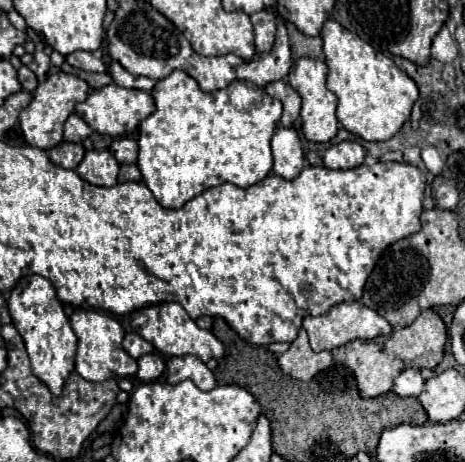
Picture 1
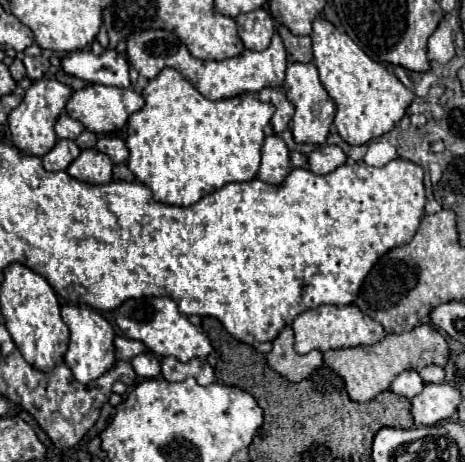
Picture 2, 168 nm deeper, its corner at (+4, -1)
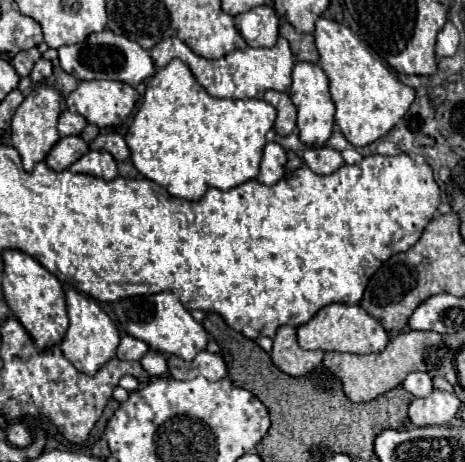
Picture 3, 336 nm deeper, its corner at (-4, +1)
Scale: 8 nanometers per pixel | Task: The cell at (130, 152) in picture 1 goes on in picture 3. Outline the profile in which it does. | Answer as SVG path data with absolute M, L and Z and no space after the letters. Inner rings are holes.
M106 132L106 134L100 134L98 138L94 138L90 142L90 148L92 150L104 150L104 152L110 152L114 156L114 160L128 160L130 156L130 150L124 142L124 138L116 132Z

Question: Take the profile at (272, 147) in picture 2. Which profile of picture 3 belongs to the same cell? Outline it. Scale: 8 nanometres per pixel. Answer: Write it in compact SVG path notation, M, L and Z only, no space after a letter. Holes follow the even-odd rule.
M268 142L262 152L262 162L260 162L260 172L258 172L258 182L272 186L284 176L284 166L286 166L286 152L282 146L276 142Z

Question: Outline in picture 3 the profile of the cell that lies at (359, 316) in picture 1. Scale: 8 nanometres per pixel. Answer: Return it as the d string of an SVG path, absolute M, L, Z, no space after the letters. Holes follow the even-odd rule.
M328 304L324 306L310 322L296 328L298 344L304 350L334 350L334 352L352 352L352 354L370 354L382 352L388 344L388 334L378 320L368 316L360 306L348 304Z

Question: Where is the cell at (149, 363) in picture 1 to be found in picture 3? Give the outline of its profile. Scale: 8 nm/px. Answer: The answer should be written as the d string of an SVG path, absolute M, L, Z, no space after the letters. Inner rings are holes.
M150 350L142 360L140 360L142 368L150 374L150 376L164 376L168 372L168 366L166 366L166 356L156 352L156 350Z

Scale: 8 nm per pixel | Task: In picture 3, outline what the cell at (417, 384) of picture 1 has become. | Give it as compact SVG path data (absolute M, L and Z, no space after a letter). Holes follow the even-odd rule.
M412 372L404 380L404 388L416 398L426 398L432 392L432 378L426 372Z

